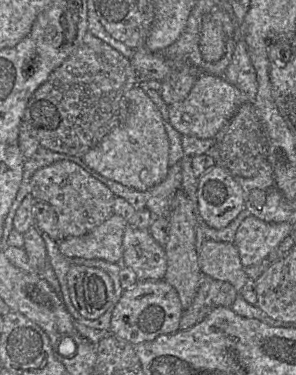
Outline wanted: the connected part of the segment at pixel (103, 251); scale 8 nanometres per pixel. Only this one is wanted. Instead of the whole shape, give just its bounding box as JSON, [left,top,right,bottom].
[58,213,127,263]

